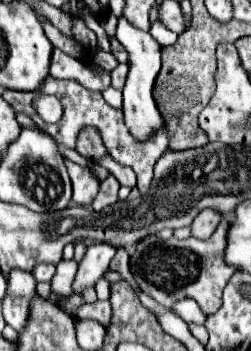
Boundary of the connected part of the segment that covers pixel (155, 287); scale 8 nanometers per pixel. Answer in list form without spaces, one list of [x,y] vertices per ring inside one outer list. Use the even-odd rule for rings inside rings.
[[[224,217],[210,239],[160,239],[160,235],[148,235],[138,241],[130,253],[130,271],[138,287],[170,311],[174,303],[192,297],[206,315],[216,313],[222,305],[222,291],[234,273],[234,269],[224,263],[228,225],[230,217]]]

